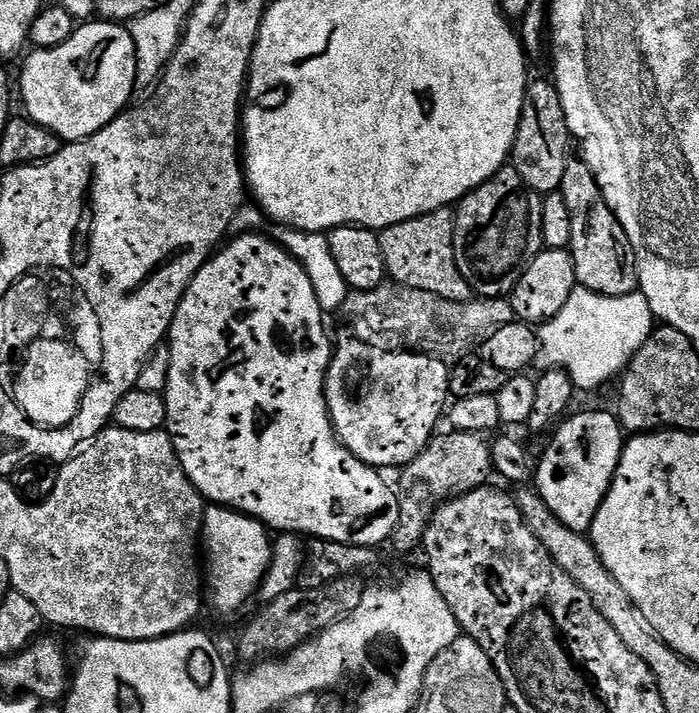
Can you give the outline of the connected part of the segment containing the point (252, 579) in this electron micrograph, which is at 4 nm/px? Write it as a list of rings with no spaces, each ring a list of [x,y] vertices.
[[[208,506],[204,510],[202,556],[206,561],[206,600],[222,615],[240,612],[251,596],[260,590],[260,583],[272,562],[273,537],[261,520],[237,512],[235,508]]]

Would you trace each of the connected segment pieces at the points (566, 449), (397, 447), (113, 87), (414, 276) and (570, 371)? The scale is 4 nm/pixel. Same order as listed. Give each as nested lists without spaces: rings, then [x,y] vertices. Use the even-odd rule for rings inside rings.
[[[580,412],[577,416],[571,416],[569,415],[555,429],[557,432],[552,445],[545,450],[544,457],[542,455],[539,457],[534,484],[556,517],[570,530],[584,534],[591,529],[608,487],[612,485],[612,480],[616,476],[616,468],[620,465],[620,455],[626,443],[626,436],[621,429],[619,419],[613,413],[611,416],[608,412]]]
[[[396,350],[396,358],[388,358],[387,352],[386,366],[372,366],[376,374],[372,374],[370,386],[374,392],[372,396],[366,394],[360,402],[360,414],[354,416],[354,402],[348,400],[340,386],[340,372],[348,368],[352,356],[346,352],[339,355],[340,360],[332,362],[324,379],[324,382],[330,382],[330,396],[324,397],[330,402],[328,417],[332,419],[336,437],[363,464],[377,470],[403,469],[431,442],[437,431],[436,423],[445,415],[450,400],[449,365],[444,365],[447,363],[439,356],[415,350]],[[366,412],[370,412],[370,416]]]
[[[95,22],[96,24],[82,23],[75,29],[72,36],[68,37],[61,45],[53,48],[36,48],[27,53],[28,61],[24,64],[24,69],[20,72],[20,96],[24,99],[23,111],[28,119],[33,120],[35,124],[40,124],[44,128],[50,129],[53,134],[59,136],[61,141],[75,142],[84,140],[88,136],[92,136],[95,132],[100,132],[104,127],[111,122],[113,118],[120,115],[129,107],[128,99],[134,96],[136,86],[136,46],[131,31],[123,23],[120,22]]]
[[[451,207],[439,208],[425,216],[383,229],[379,233],[384,267],[387,275],[397,284],[405,284],[418,290],[430,290],[438,298],[450,298],[454,302],[473,299],[470,282],[458,270],[456,261],[456,214]]]
[[[577,286],[570,294],[570,298],[566,302],[566,306],[562,306],[562,310],[558,310],[558,314],[553,320],[546,320],[538,328],[538,339],[540,341],[540,348],[536,352],[535,367],[540,370],[547,370],[549,368],[560,368],[563,372],[566,372],[570,379],[572,379],[573,385],[577,389],[580,388],[600,388],[607,382],[611,376],[619,377],[623,373],[624,369],[628,367],[632,357],[636,355],[637,350],[648,341],[648,335],[654,330],[654,317],[650,306],[648,305],[647,298],[639,291],[632,292],[629,296],[603,296],[597,292],[591,292],[585,288]]]

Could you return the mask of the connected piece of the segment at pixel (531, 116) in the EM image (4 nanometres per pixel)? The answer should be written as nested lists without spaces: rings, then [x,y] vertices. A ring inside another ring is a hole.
[[[533,79],[528,86],[524,101],[524,114],[520,119],[520,132],[516,135],[516,146],[510,157],[516,173],[535,192],[547,194],[560,187],[570,159],[568,153],[570,133],[566,120],[566,110],[562,108],[562,98],[551,79]]]

